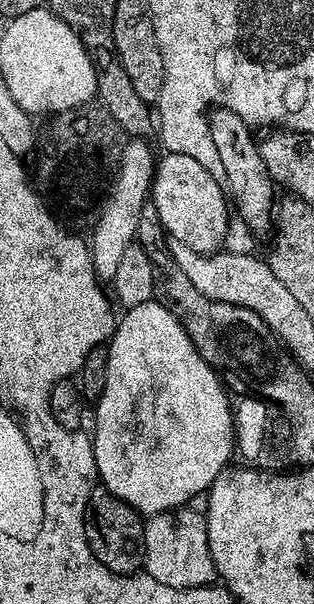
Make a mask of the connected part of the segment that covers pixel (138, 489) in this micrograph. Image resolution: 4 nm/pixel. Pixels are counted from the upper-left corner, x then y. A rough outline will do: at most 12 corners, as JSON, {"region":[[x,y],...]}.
{"region":[[118,317],[95,408],[102,487],[146,518],[237,448],[190,342]]}

